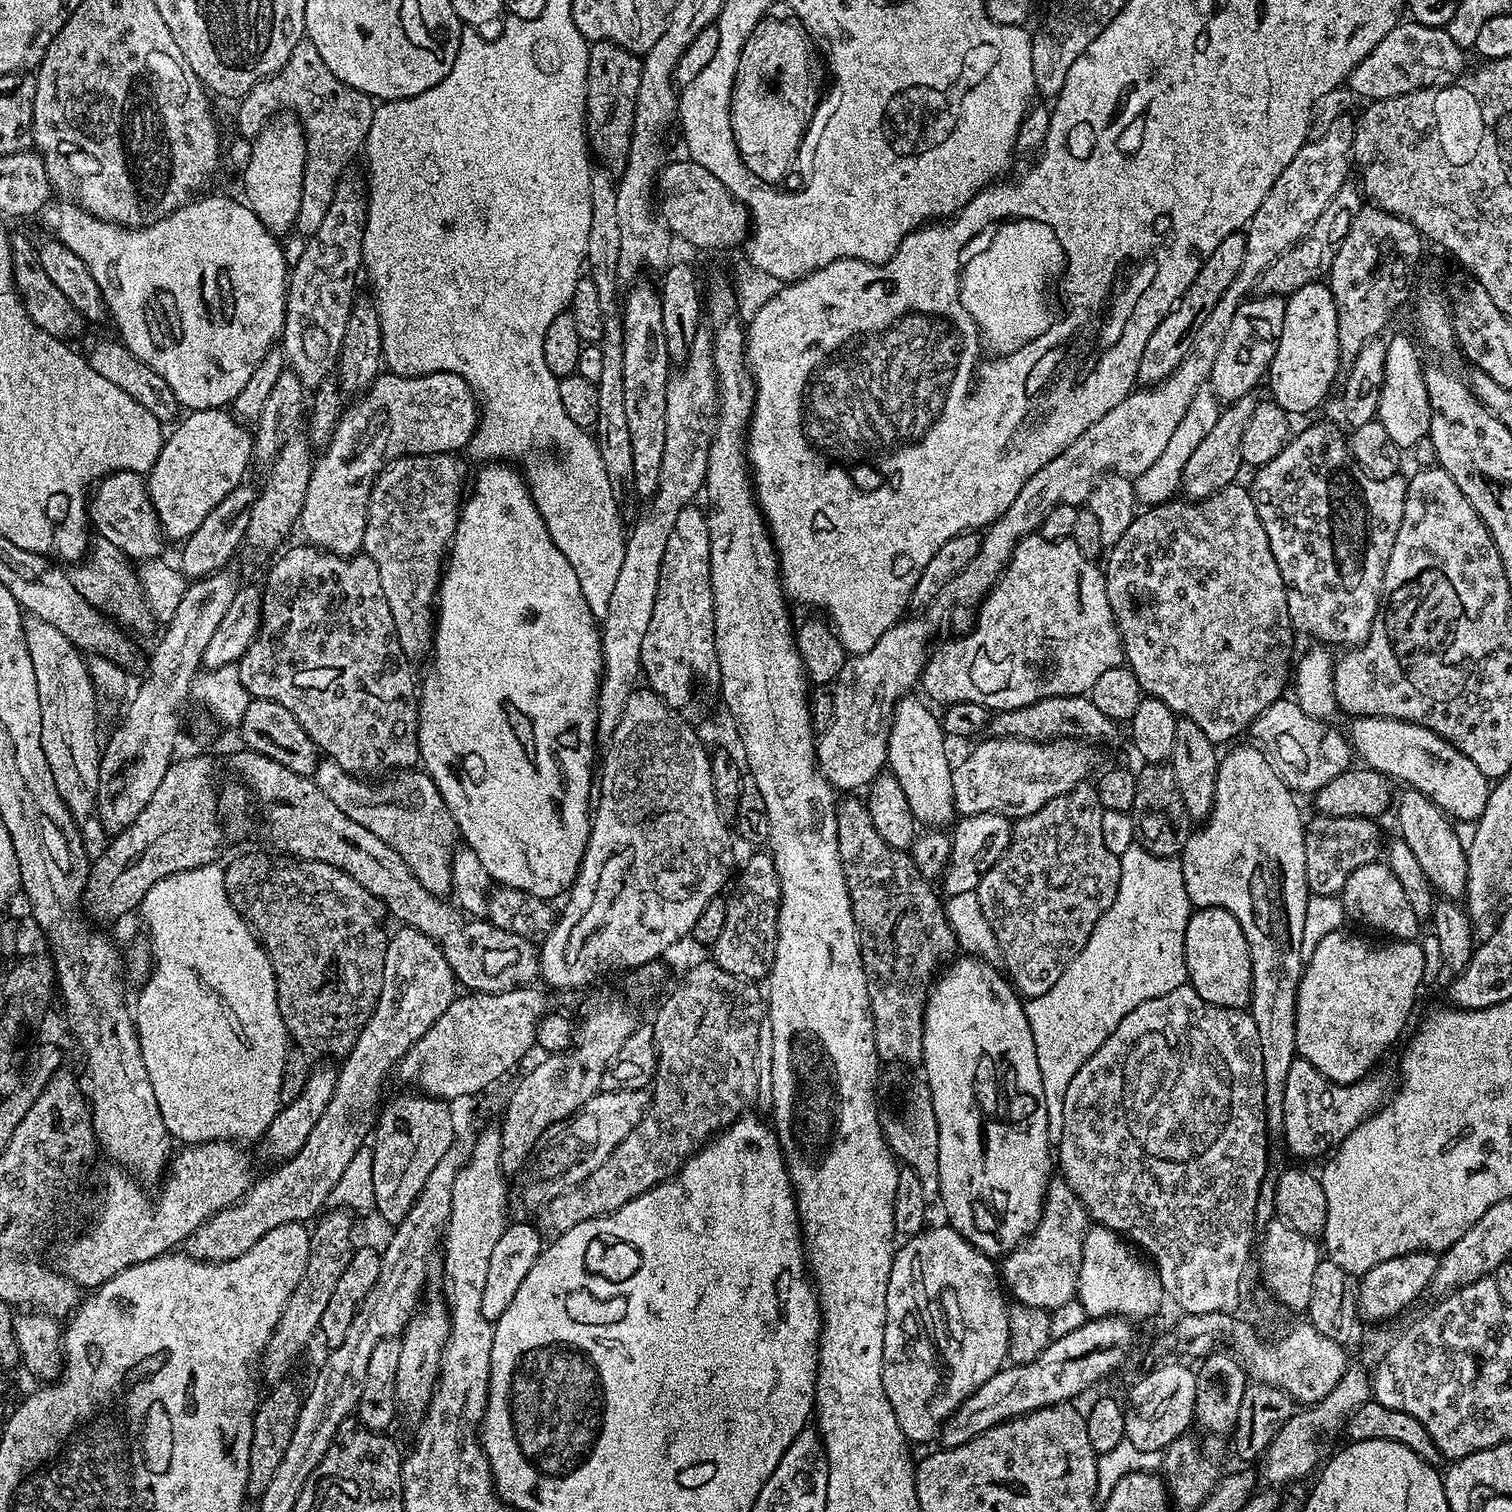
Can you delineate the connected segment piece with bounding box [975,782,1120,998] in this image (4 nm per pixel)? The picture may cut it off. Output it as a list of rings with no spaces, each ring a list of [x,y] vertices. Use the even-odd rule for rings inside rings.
[[[1092,782],[1074,786],[1066,794],[1058,794],[1058,798],[1050,798],[1050,802],[1046,802],[1046,806],[1042,806],[1042,810],[1029,816],[1021,816],[1013,823],[1012,840],[1008,844],[1008,848],[1002,854],[1002,858],[998,858],[998,862],[994,862],[994,866],[990,866],[990,870],[986,870],[986,874],[980,879],[980,884],[975,890],[978,894],[978,902],[982,902],[982,914],[986,918],[986,922],[990,922],[990,930],[994,930],[994,938],[1000,947],[999,959],[1004,960],[1003,967],[1007,969],[1006,975],[1012,987],[1021,997],[1031,998],[1046,994],[1046,990],[1050,990],[1050,986],[1054,986],[1054,982],[1058,982],[1058,978],[1062,978],[1064,969],[1068,967],[1071,960],[1084,949],[1098,918],[1102,918],[1102,914],[1106,914],[1108,892],[1100,892],[1096,886],[1098,886],[1098,878],[1106,878],[1106,876],[1114,876],[1114,878],[1110,878],[1112,882],[1120,881],[1120,857],[1110,854],[1106,841],[1102,838],[1103,813],[1104,807],[1102,802],[1098,802],[1096,786]]]

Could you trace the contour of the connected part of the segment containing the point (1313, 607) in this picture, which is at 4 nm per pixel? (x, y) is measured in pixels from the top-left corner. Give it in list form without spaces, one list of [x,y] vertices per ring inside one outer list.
[[[1312,424],[1305,432],[1300,432],[1291,437],[1283,450],[1270,462],[1259,465],[1255,469],[1256,477],[1250,483],[1252,501],[1258,510],[1258,518],[1266,530],[1266,538],[1270,538],[1270,550],[1274,554],[1274,562],[1278,562],[1278,574],[1282,574],[1282,582],[1286,586],[1286,602],[1290,610],[1292,627],[1297,633],[1309,632],[1317,636],[1317,641],[1325,645],[1348,644],[1344,646],[1359,646],[1365,644],[1372,629],[1372,623],[1378,619],[1376,612],[1380,608],[1382,593],[1384,590],[1384,575],[1386,566],[1390,562],[1390,550],[1394,550],[1394,538],[1398,538],[1398,526],[1402,522],[1402,510],[1406,506],[1407,479],[1397,474],[1385,480],[1375,480],[1365,474],[1362,469],[1356,467],[1350,451],[1349,441],[1332,424]]]

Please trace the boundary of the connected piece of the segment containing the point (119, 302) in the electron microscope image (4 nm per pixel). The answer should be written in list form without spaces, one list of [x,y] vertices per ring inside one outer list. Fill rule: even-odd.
[[[204,194],[199,198],[193,199],[191,204],[182,205],[176,212],[172,212],[166,218],[162,218],[158,222],[153,224],[146,224],[143,228],[125,228],[122,224],[112,224],[108,220],[99,220],[97,216],[91,216],[86,209],[81,208],[74,202],[64,202],[61,206],[60,212],[54,216],[55,222],[62,228],[61,235],[65,241],[70,243],[72,249],[78,254],[78,258],[82,258],[86,262],[86,266],[90,270],[90,274],[94,274],[94,282],[98,282],[98,290],[100,291],[101,297],[104,300],[104,307],[107,315],[116,323],[115,335],[118,337],[121,344],[127,346],[130,351],[139,358],[146,366],[150,366],[150,370],[154,370],[154,374],[162,374],[162,378],[166,382],[166,386],[174,394],[177,405],[184,410],[195,410],[198,408],[224,408],[225,406],[231,405],[232,401],[235,400],[236,395],[242,390],[242,386],[246,386],[246,381],[250,379],[250,374],[254,374],[254,370],[258,366],[258,362],[262,362],[262,358],[266,358],[266,354],[274,347],[277,343],[278,337],[283,333],[284,330],[284,303],[288,297],[288,273],[290,271],[289,261],[284,261],[284,252],[280,249],[281,241],[277,237],[273,236],[271,232],[266,230],[266,226],[262,226],[262,222],[257,216],[252,213],[251,208],[248,207],[247,203],[241,202],[240,204],[236,200],[231,200],[228,196],[208,196],[212,194]]]

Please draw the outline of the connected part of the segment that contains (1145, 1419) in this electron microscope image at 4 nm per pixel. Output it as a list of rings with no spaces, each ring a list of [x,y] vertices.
[[[1164,1364],[1146,1373],[1128,1392],[1124,1410],[1124,1439],[1143,1452],[1163,1453],[1164,1449],[1193,1427],[1195,1393],[1196,1373],[1184,1364]]]

